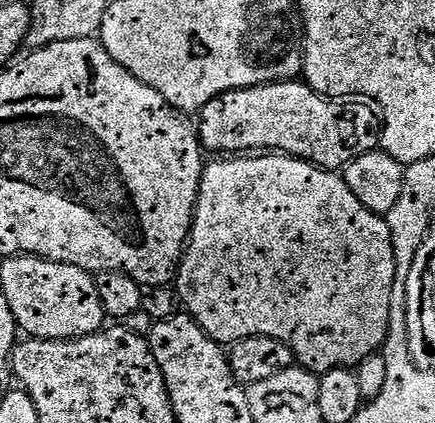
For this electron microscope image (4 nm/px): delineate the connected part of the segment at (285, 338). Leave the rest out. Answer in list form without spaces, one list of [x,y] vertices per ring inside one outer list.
[[[267,152],[265,155],[226,155],[207,164],[202,170],[202,182],[194,212],[194,226],[190,228],[190,240],[178,265],[176,288],[185,312],[214,341],[229,347],[240,339],[271,337],[280,339],[294,353],[301,368],[315,375],[323,375],[333,369],[351,369],[359,366],[369,356],[377,354],[388,335],[388,311],[392,303],[392,283],[396,279],[396,259],[392,247],[392,235],[385,216],[368,211],[337,172],[322,169],[284,153]]]

